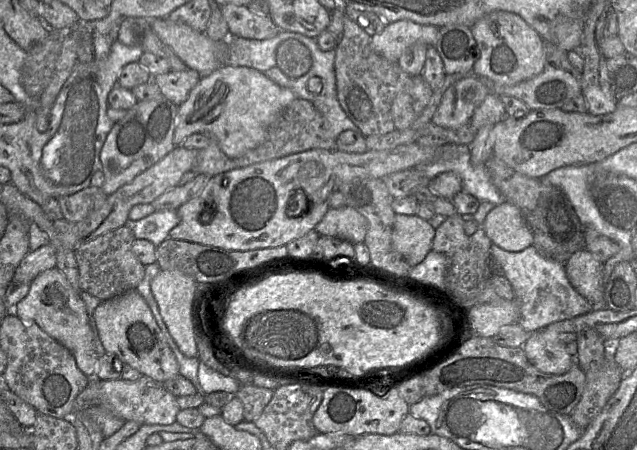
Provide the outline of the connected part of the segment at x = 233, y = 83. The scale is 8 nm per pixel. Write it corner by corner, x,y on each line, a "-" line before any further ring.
224,64
211,74
201,77
198,84
190,91
187,100
179,105
173,144
182,145
188,136
204,134
214,138
227,157
238,158
263,143
271,126
295,99
296,96
291,90
279,86
256,69

